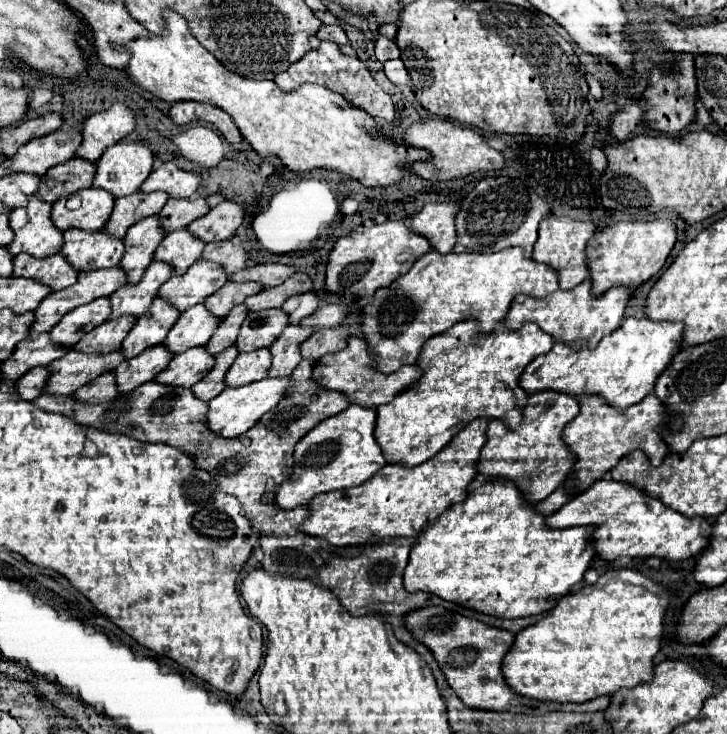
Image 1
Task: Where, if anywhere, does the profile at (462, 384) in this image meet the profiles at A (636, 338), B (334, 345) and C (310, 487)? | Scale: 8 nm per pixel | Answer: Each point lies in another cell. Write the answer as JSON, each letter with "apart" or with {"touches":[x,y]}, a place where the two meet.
{"A":{"touches":[527,366]},"B":"apart","C":{"touches":[375,438]}}

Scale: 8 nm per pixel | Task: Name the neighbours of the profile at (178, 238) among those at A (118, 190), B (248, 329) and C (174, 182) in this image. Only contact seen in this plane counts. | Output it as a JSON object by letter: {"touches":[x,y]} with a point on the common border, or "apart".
{"A":"apart","B":"apart","C":"apart"}

